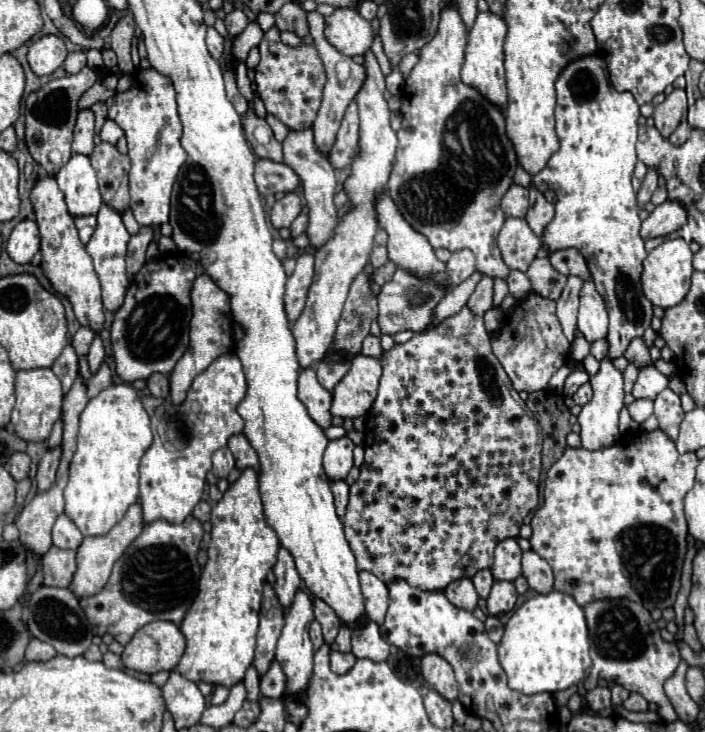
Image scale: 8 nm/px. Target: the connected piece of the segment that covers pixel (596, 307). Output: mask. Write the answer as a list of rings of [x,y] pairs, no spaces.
[[[586,280],[580,290],[580,312],[578,312],[578,330],[588,342],[606,338],[608,334],[608,312],[606,304],[594,288],[592,280]]]

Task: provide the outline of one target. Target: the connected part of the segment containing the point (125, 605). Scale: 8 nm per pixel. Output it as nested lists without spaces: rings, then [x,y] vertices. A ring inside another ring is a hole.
[[[188,516],[180,524],[170,524],[166,520],[146,524],[142,534],[116,560],[112,576],[102,592],[80,600],[80,606],[92,624],[92,632],[98,636],[110,634],[124,646],[136,630],[154,620],[180,624],[198,594],[200,566],[196,554],[200,550],[202,534],[202,524],[194,516]]]

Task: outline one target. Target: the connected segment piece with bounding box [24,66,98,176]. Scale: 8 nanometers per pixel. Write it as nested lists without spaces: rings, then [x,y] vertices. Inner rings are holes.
[[[86,66],[74,76],[64,76],[46,82],[40,90],[32,92],[26,98],[26,146],[32,154],[32,158],[48,172],[48,176],[56,176],[60,166],[66,164],[72,156],[72,134],[74,134],[74,124],[76,124],[76,114],[78,114],[78,100],[80,96],[96,82],[96,74]],[[52,150],[58,150],[62,154],[60,164],[52,164],[48,154]]]

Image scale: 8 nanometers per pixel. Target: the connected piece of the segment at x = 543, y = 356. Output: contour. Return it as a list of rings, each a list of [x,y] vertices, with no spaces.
[[[532,292],[526,300],[518,302],[512,316],[518,318],[506,320],[500,334],[492,338],[494,356],[500,360],[516,392],[532,394],[544,390],[548,388],[552,374],[566,364],[568,348],[570,348],[570,342],[564,338],[560,322],[556,318],[556,302]]]

